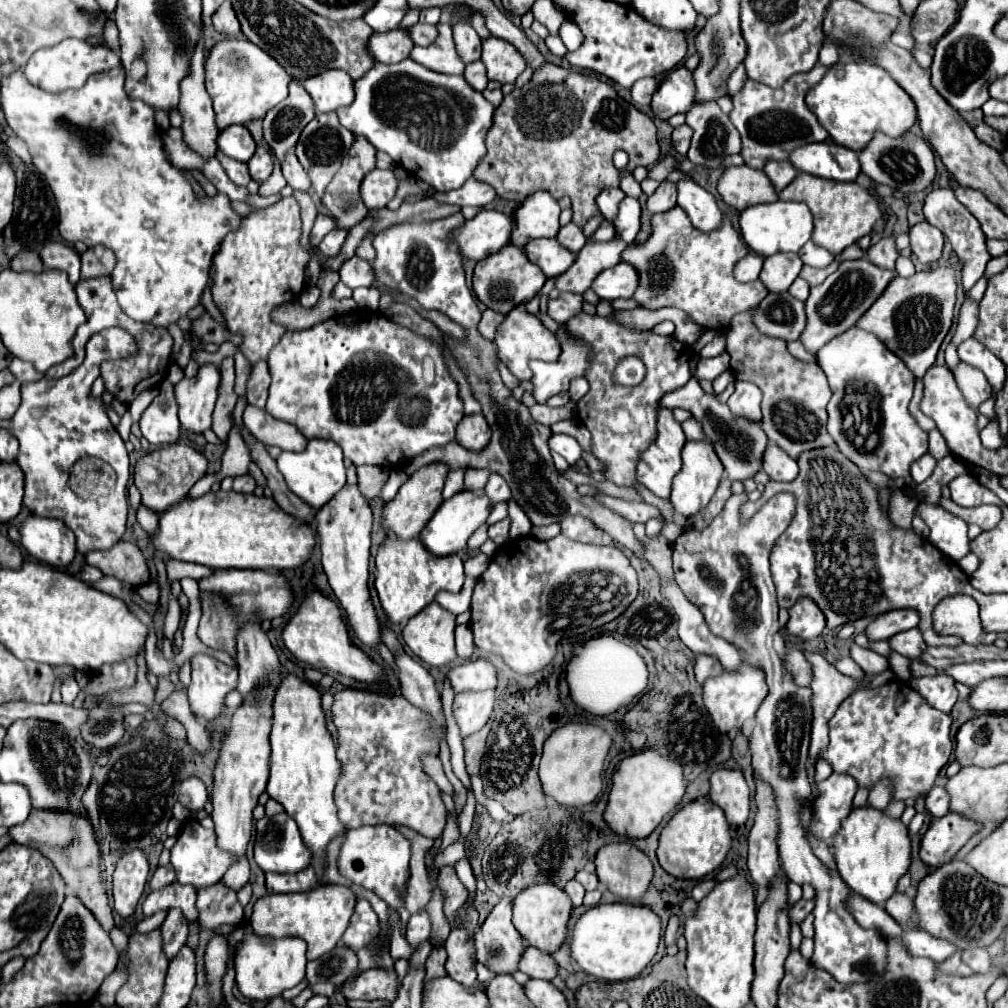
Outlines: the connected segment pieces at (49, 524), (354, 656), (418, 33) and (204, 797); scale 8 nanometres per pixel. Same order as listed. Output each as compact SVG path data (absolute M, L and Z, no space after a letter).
M29 515L23 519L21 545L41 563L65 567L75 557L75 535L59 519Z
M307 589L303 603L297 609L285 629L283 629L283 643L295 655L295 659L319 669L319 671L333 671L345 677L353 677L357 681L375 681L381 677L381 667L375 665L359 647L353 645L349 639L349 631L341 619L341 609L319 591Z
M417 23L411 27L409 31L409 37L415 45L427 45L427 43L433 43L433 39L437 37L437 29L433 25L423 25L423 23Z
M196 776L181 781L181 785L179 785L179 801L191 811L203 809L205 801L208 801L208 792L203 781Z

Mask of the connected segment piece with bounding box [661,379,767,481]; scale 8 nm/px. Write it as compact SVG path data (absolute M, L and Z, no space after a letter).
M689 379L689 383L685 387L673 391L673 395L665 395L665 399L661 399L661 405L669 407L669 409L675 409L675 407L687 409L693 415L693 419L697 419L703 425L705 441L709 441L713 445L719 461L723 463L727 479L745 481L763 469L763 453L767 447L767 435L761 429L761 423L733 415L729 405L721 403L717 399L717 395L705 393L699 387L697 379Z

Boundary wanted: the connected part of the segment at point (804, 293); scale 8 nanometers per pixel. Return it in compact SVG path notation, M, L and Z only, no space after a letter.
M797 277L797 279L793 281L793 285L789 287L789 293L791 293L791 295L795 295L797 299L801 299L801 301L805 301L805 299L809 297L809 283L807 283L805 279L801 279L801 277Z

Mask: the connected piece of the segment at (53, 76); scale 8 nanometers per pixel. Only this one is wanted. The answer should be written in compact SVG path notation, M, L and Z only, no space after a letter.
M65 39L55 47L39 49L25 65L23 73L29 79L29 83L45 89L45 91L65 91L65 89L77 89L81 87L87 77L93 73L101 73L107 69L113 69L121 63L115 51L109 47L89 47L83 39Z

